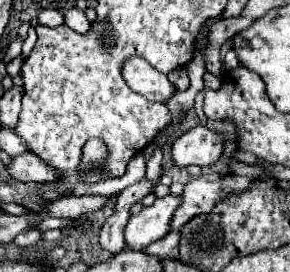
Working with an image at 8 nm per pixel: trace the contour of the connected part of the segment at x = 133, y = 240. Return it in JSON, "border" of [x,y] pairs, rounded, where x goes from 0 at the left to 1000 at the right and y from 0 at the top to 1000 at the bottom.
{"border":[[[576,717],[541,732],[528,754],[493,761],[486,783],[452,790],[431,827],[431,893],[445,915],[493,923],[507,901],[548,886],[583,857],[583,813],[617,754],[617,724]]]}

